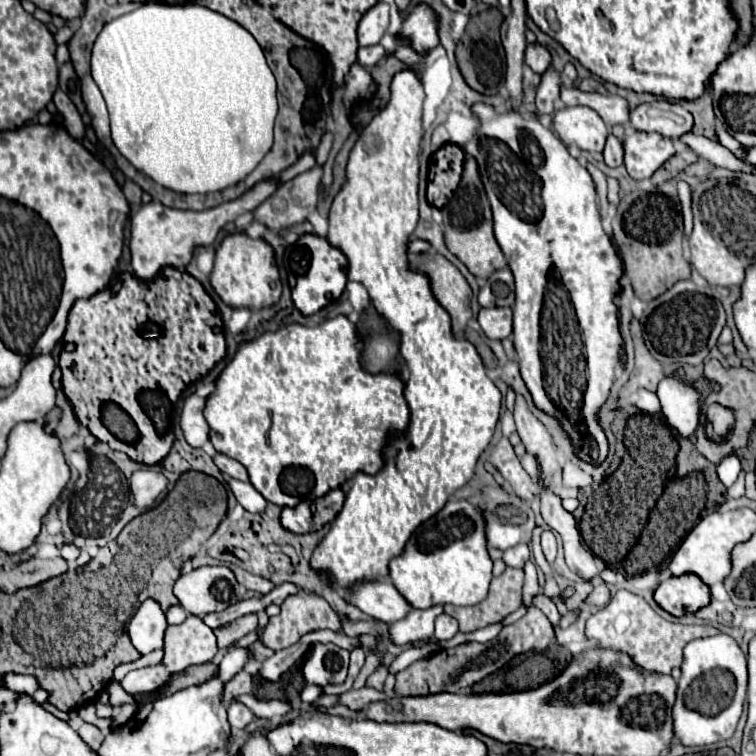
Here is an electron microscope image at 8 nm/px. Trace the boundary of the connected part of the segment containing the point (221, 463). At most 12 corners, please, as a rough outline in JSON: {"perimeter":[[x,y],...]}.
{"perimeter":[[216,454],[214,462],[232,478],[248,480],[246,470],[238,460]]}

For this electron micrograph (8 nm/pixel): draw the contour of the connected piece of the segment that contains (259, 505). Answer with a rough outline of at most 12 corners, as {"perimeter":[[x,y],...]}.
{"perimeter":[[250,482],[230,484],[248,512],[266,510],[266,498]]}

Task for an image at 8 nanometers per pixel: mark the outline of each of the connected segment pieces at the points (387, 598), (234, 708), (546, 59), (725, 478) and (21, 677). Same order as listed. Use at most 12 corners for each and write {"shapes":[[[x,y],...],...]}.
{"shapes":[[[390,578],[356,584],[344,598],[388,624],[406,618],[410,602]],[[244,704],[228,706],[228,722],[244,730],[254,714]],[[540,44],[526,46],[526,64],[536,74],[552,66],[552,56]],[[734,454],[718,464],[718,478],[726,488],[740,474],[740,460]],[[4,674],[2,684],[12,692],[34,694],[40,688],[30,674]]]}

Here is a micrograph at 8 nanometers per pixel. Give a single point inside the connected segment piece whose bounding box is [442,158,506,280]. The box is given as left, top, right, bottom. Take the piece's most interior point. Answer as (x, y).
(467, 217)

